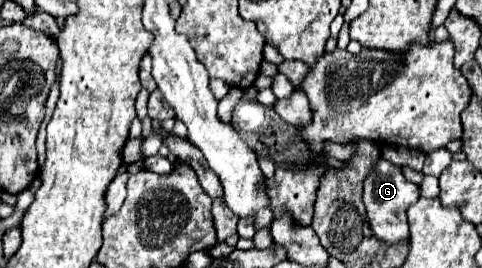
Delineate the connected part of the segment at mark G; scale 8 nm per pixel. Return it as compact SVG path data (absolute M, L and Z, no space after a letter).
M384 158L378 160L376 170L364 180L364 204L368 212L370 230L376 238L380 238L386 244L406 244L410 240L406 210L410 204L418 200L420 200L420 186L408 182L402 176L400 168Z

